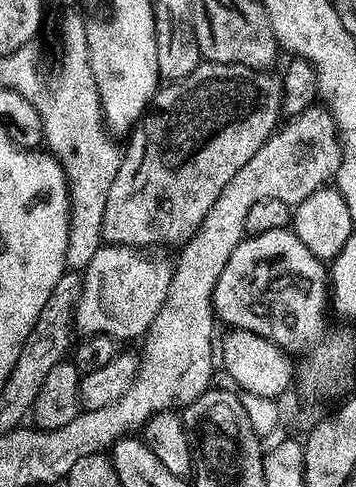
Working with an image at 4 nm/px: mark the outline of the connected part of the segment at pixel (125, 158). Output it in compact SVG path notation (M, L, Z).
M203 62L187 78L158 87L151 107L128 133L129 145L124 145L119 172L104 207L104 243L142 250L157 250L160 244L184 246L207 218L207 210L215 206L215 198L223 194L223 186L255 158L255 150L277 131L282 119L281 78L273 74L238 64Z

